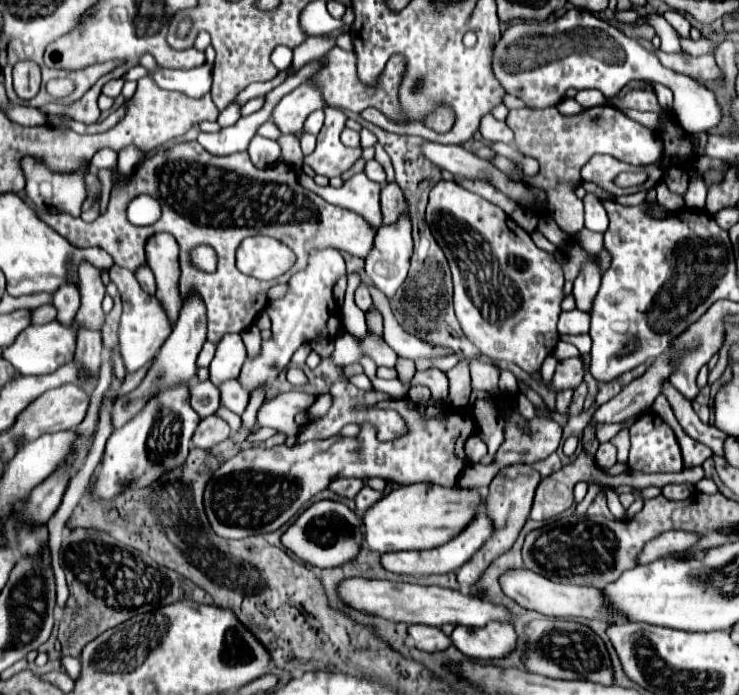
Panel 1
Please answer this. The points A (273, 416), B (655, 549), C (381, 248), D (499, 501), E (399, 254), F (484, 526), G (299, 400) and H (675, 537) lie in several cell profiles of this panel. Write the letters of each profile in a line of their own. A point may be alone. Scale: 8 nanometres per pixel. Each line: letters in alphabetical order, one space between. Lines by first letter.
A G
B H
C E
D
F

